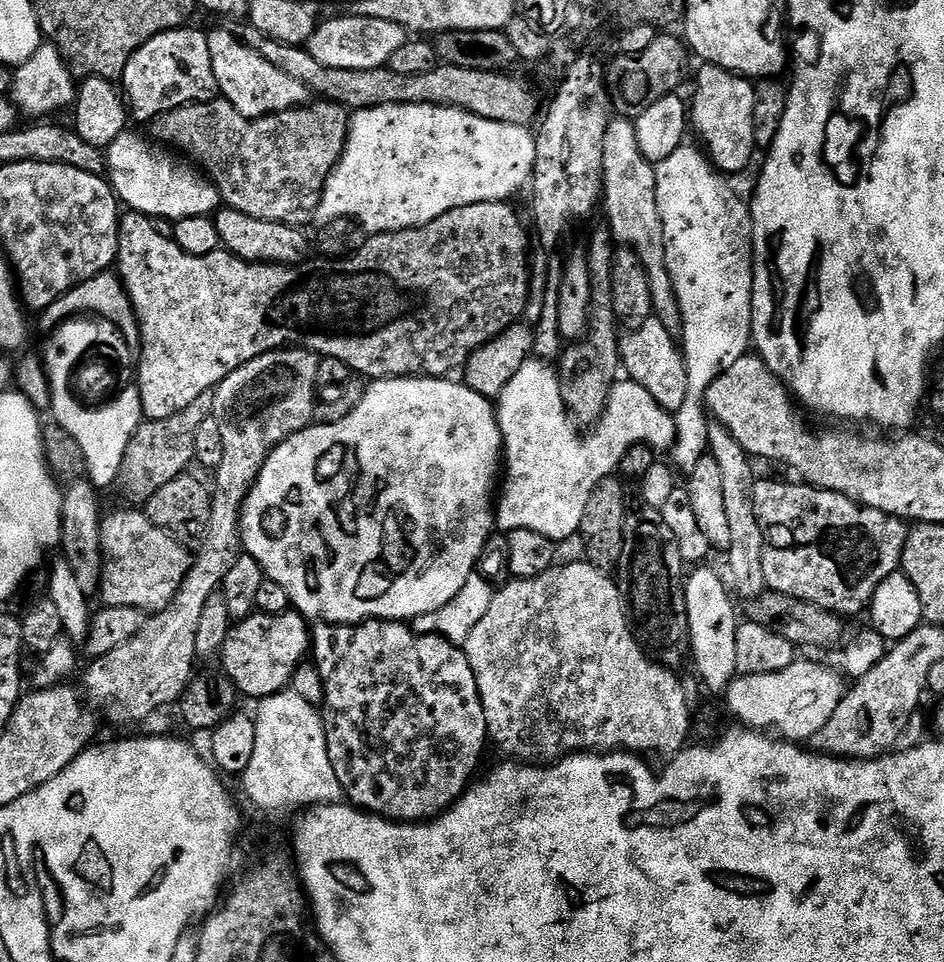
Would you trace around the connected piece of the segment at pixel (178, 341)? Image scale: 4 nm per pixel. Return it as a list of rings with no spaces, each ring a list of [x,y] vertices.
[[[497,202],[494,204],[475,204],[474,206],[466,206],[465,208],[459,208],[458,210],[450,210],[446,214],[442,214],[442,218],[438,218],[434,222],[430,222],[424,228],[411,228],[405,232],[385,232],[383,234],[373,235],[371,238],[368,238],[368,241],[360,248],[360,253],[357,254],[353,260],[345,259],[343,261],[344,268],[340,265],[340,262],[324,262],[321,268],[312,268],[309,272],[304,272],[305,270],[297,270],[295,267],[284,267],[284,266],[271,266],[269,263],[248,263],[245,260],[241,260],[233,255],[227,250],[217,250],[211,252],[208,256],[191,256],[186,254],[181,250],[180,247],[176,245],[175,239],[163,236],[157,226],[149,217],[141,215],[136,211],[125,211],[123,215],[120,216],[120,248],[116,251],[116,264],[118,265],[118,275],[120,277],[120,282],[124,286],[124,291],[128,294],[128,300],[132,304],[132,310],[136,313],[137,321],[140,325],[140,343],[142,347],[138,352],[138,380],[140,376],[140,400],[138,400],[139,407],[143,408],[144,415],[148,420],[165,420],[170,418],[174,414],[178,414],[182,410],[186,409],[186,406],[190,406],[192,402],[200,394],[204,394],[207,391],[215,389],[216,385],[223,382],[234,370],[238,370],[238,366],[242,366],[246,362],[250,362],[254,358],[258,358],[262,354],[267,352],[275,352],[285,346],[291,346],[293,348],[305,348],[307,352],[316,353],[317,357],[320,358],[338,358],[338,362],[346,362],[346,366],[352,369],[353,373],[357,377],[359,376],[368,376],[372,380],[395,380],[398,376],[430,376],[433,378],[448,378],[453,374],[452,371],[463,369],[464,363],[469,360],[478,351],[484,344],[490,343],[491,340],[494,340],[501,336],[503,332],[511,327],[512,324],[517,323],[525,315],[525,308],[527,306],[528,298],[528,282],[529,282],[529,265],[530,265],[530,249],[528,250],[528,232],[524,229],[524,224],[520,221],[520,216],[518,213],[512,209],[513,205],[508,202]]]

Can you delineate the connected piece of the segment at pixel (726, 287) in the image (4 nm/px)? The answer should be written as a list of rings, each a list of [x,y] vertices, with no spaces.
[[[682,146],[670,154],[662,163],[655,165],[656,197],[658,198],[658,218],[662,222],[666,266],[674,294],[680,307],[682,325],[682,351],[686,366],[687,392],[682,409],[674,414],[675,442],[670,449],[673,467],[683,475],[694,472],[698,461],[707,455],[709,444],[710,418],[704,405],[706,390],[738,358],[749,355],[754,340],[752,318],[754,315],[754,265],[749,245],[740,237],[736,220],[728,209],[728,200],[722,189],[716,185],[717,173],[705,155],[697,148]]]

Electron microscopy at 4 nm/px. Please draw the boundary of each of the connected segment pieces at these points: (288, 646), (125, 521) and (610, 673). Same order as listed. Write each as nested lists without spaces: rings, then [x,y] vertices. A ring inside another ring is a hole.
[[[289,610],[277,616],[268,616],[265,612],[256,612],[245,620],[239,621],[231,629],[219,653],[224,659],[222,671],[234,682],[241,697],[253,696],[259,702],[265,696],[285,691],[291,685],[292,675],[300,664],[305,663],[308,652],[309,621],[295,610]]]
[[[128,511],[132,512],[107,513],[100,521],[100,546],[107,559],[102,564],[98,596],[110,608],[130,606],[145,614],[161,612],[178,594],[194,560],[185,545],[150,522],[147,511]]]
[[[587,562],[579,563],[561,563],[529,580],[509,579],[509,584],[495,593],[486,614],[464,640],[462,647],[470,662],[470,670],[474,670],[474,678],[478,682],[478,694],[482,698],[491,743],[496,743],[508,755],[505,757],[515,758],[520,762],[555,762],[561,756],[590,751],[601,754],[619,751],[633,754],[653,752],[656,756],[675,757],[676,753],[684,751],[690,740],[690,713],[686,706],[686,697],[682,694],[680,676],[656,663],[637,642],[632,625],[628,622],[628,613],[624,607],[624,597],[620,595],[619,583],[613,577],[611,580],[608,577],[611,575],[605,569],[596,568]]]

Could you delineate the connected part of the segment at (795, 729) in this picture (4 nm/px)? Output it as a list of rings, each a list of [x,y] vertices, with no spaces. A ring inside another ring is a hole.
[[[800,658],[796,663],[786,666],[786,670],[778,670],[774,674],[737,675],[726,689],[726,697],[728,696],[729,710],[740,719],[737,721],[743,727],[767,730],[789,742],[808,742],[814,734],[818,734],[818,730],[822,730],[822,726],[826,726],[826,722],[830,722],[830,714],[834,714],[845,691],[845,677],[835,667],[827,668],[824,664]]]

